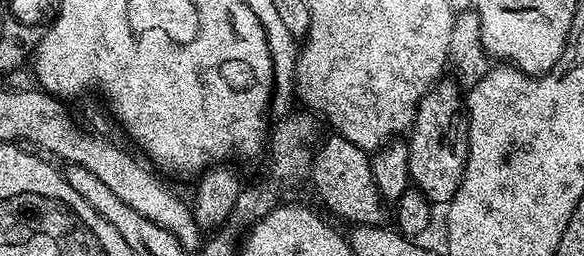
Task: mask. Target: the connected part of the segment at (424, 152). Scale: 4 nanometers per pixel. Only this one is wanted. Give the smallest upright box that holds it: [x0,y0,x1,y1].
[409,79,467,206]

